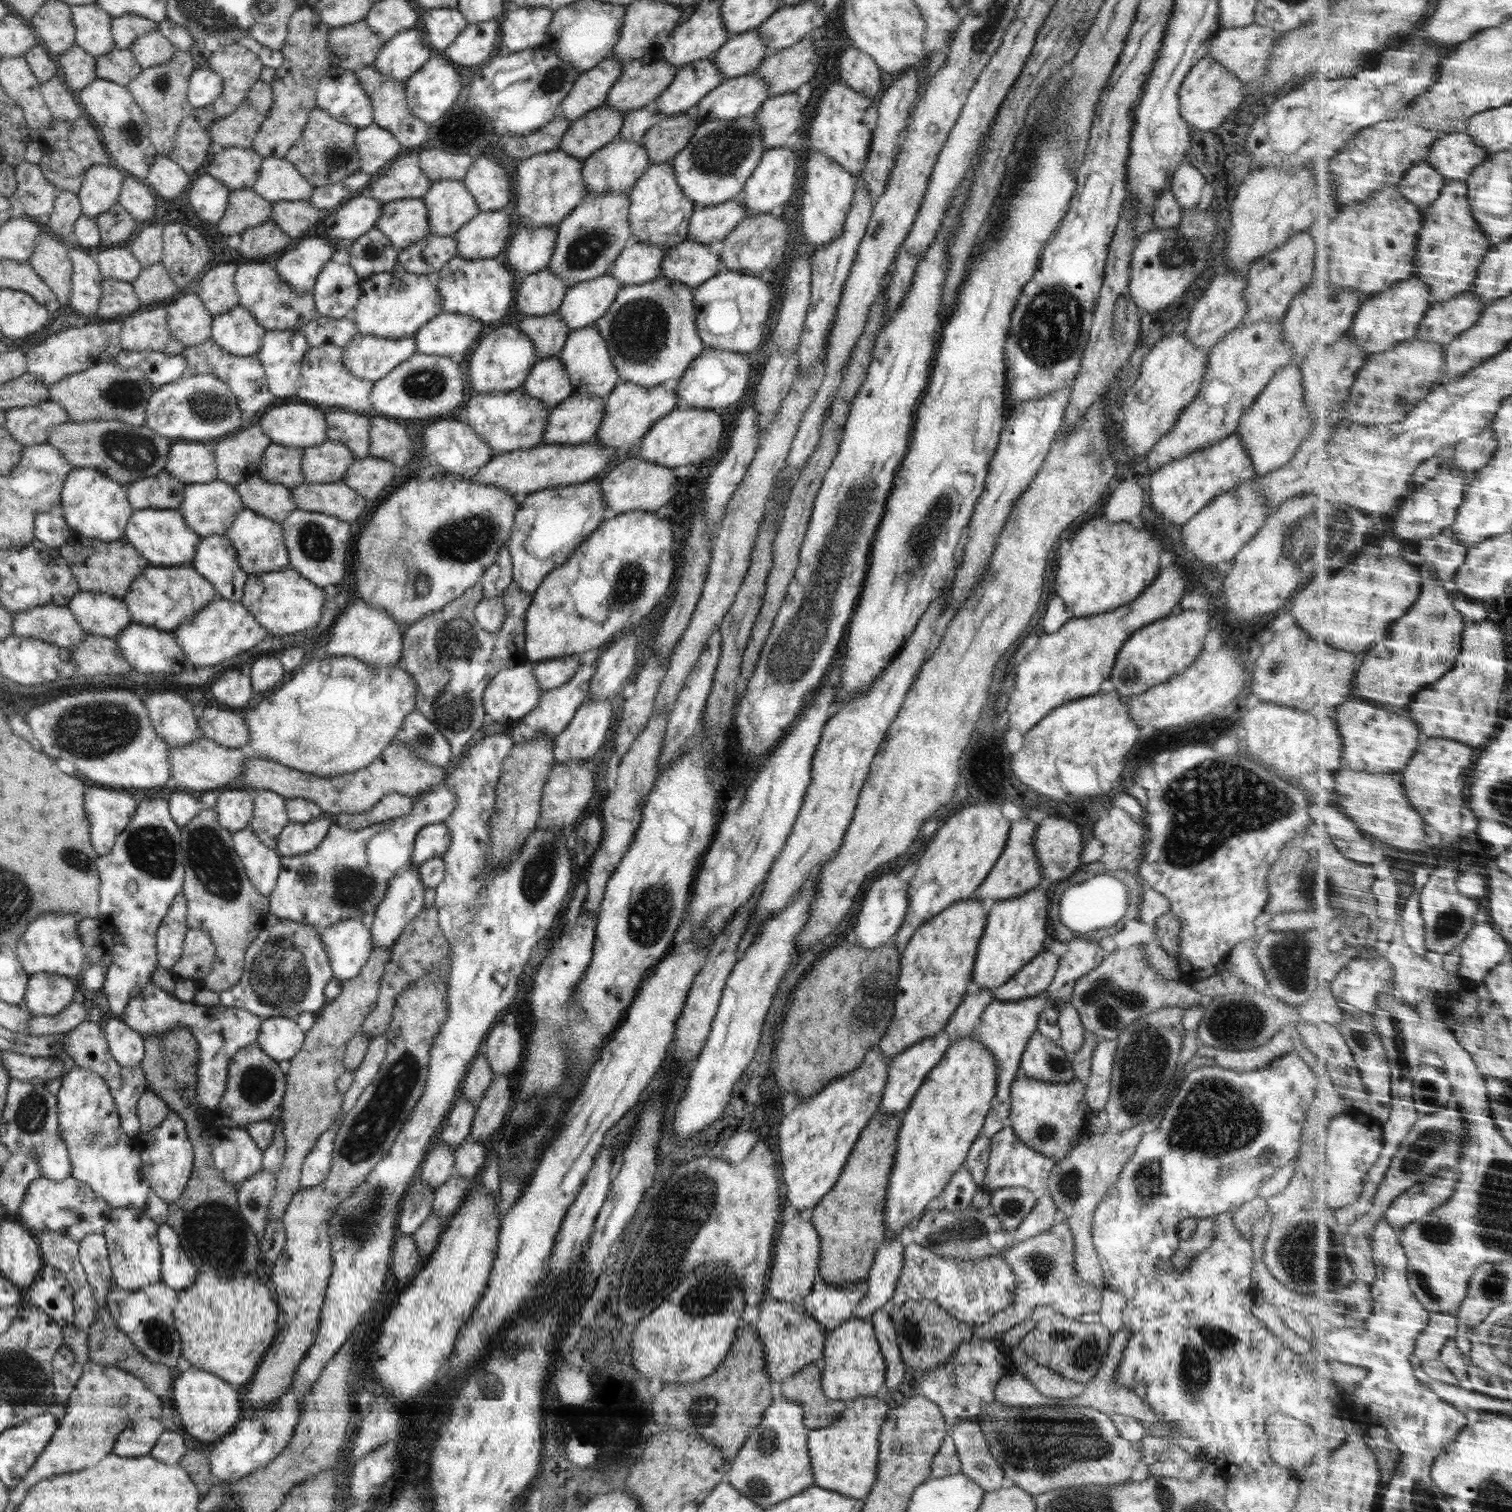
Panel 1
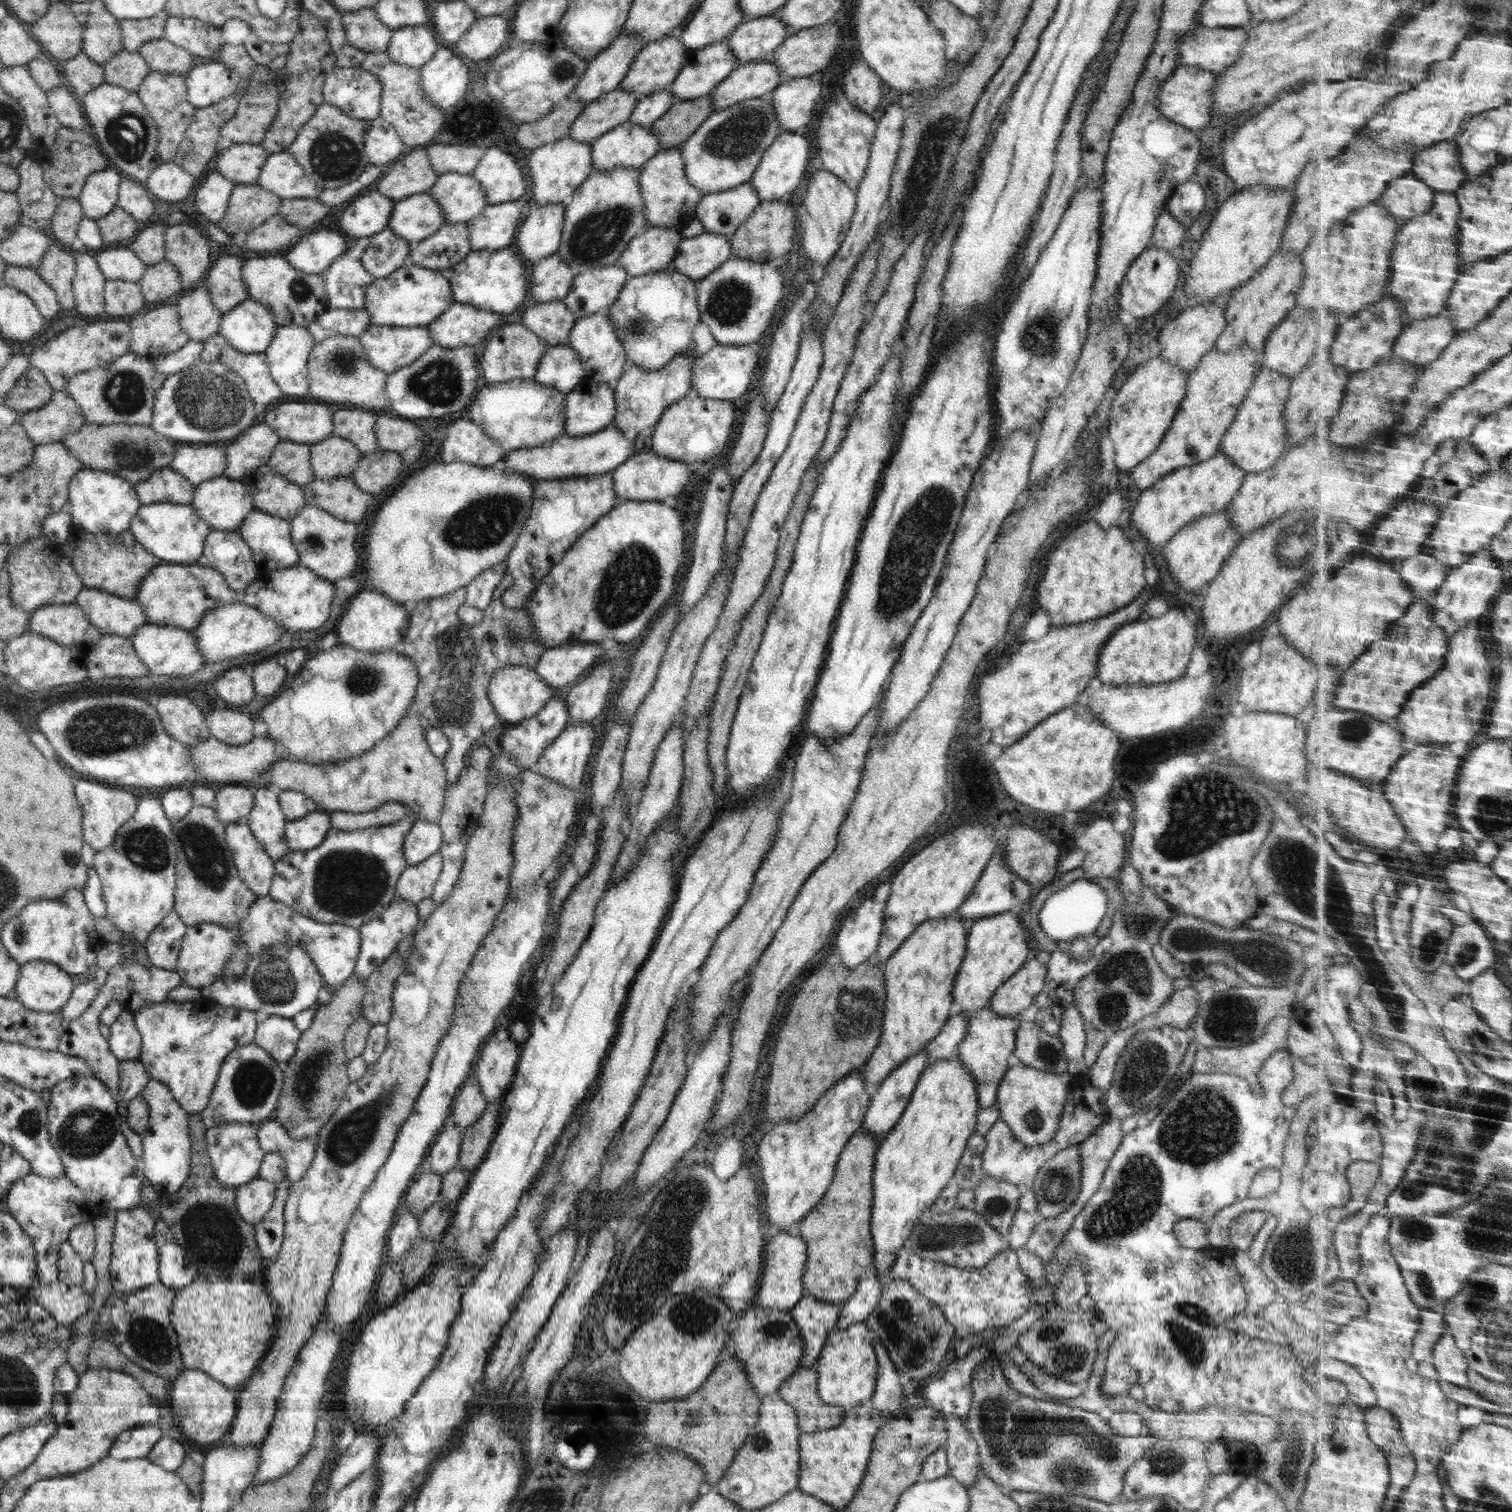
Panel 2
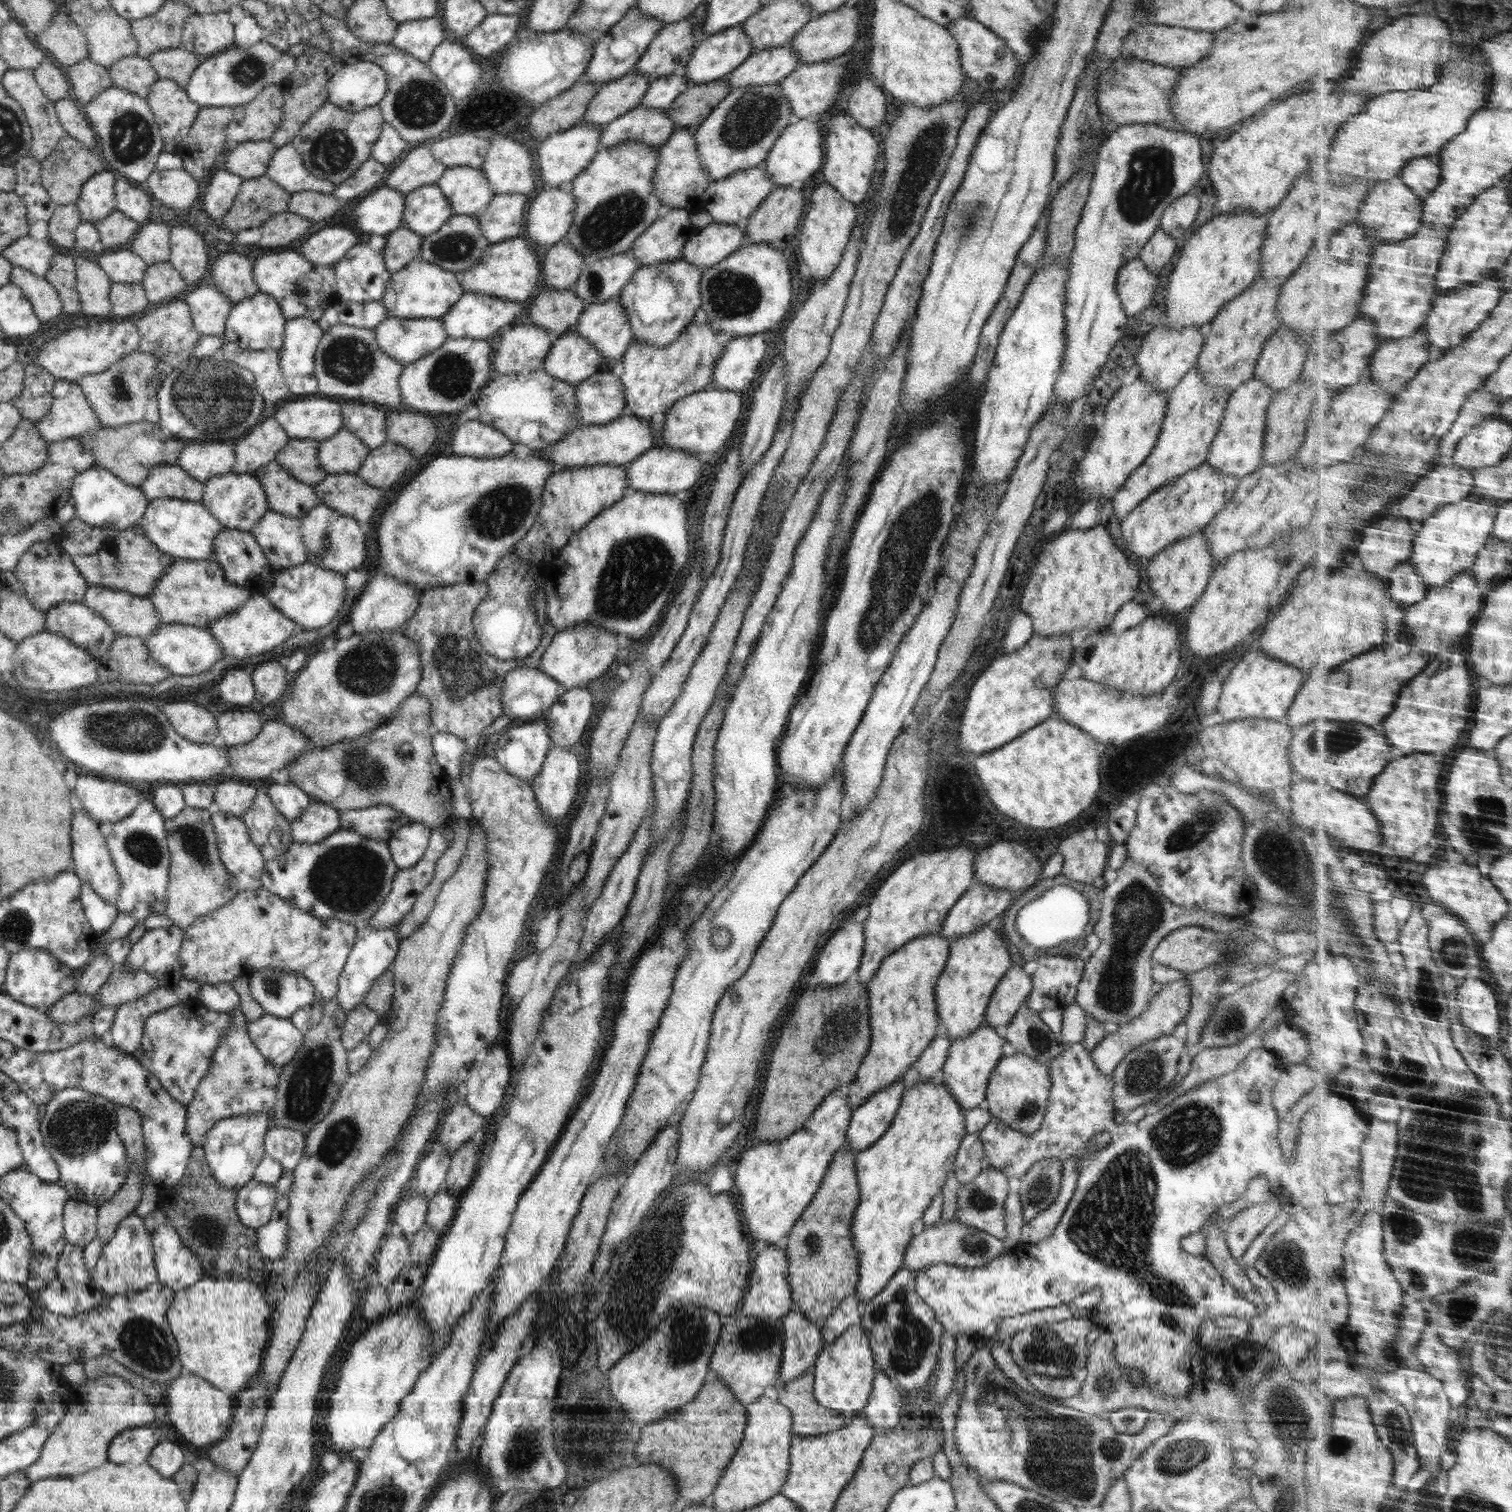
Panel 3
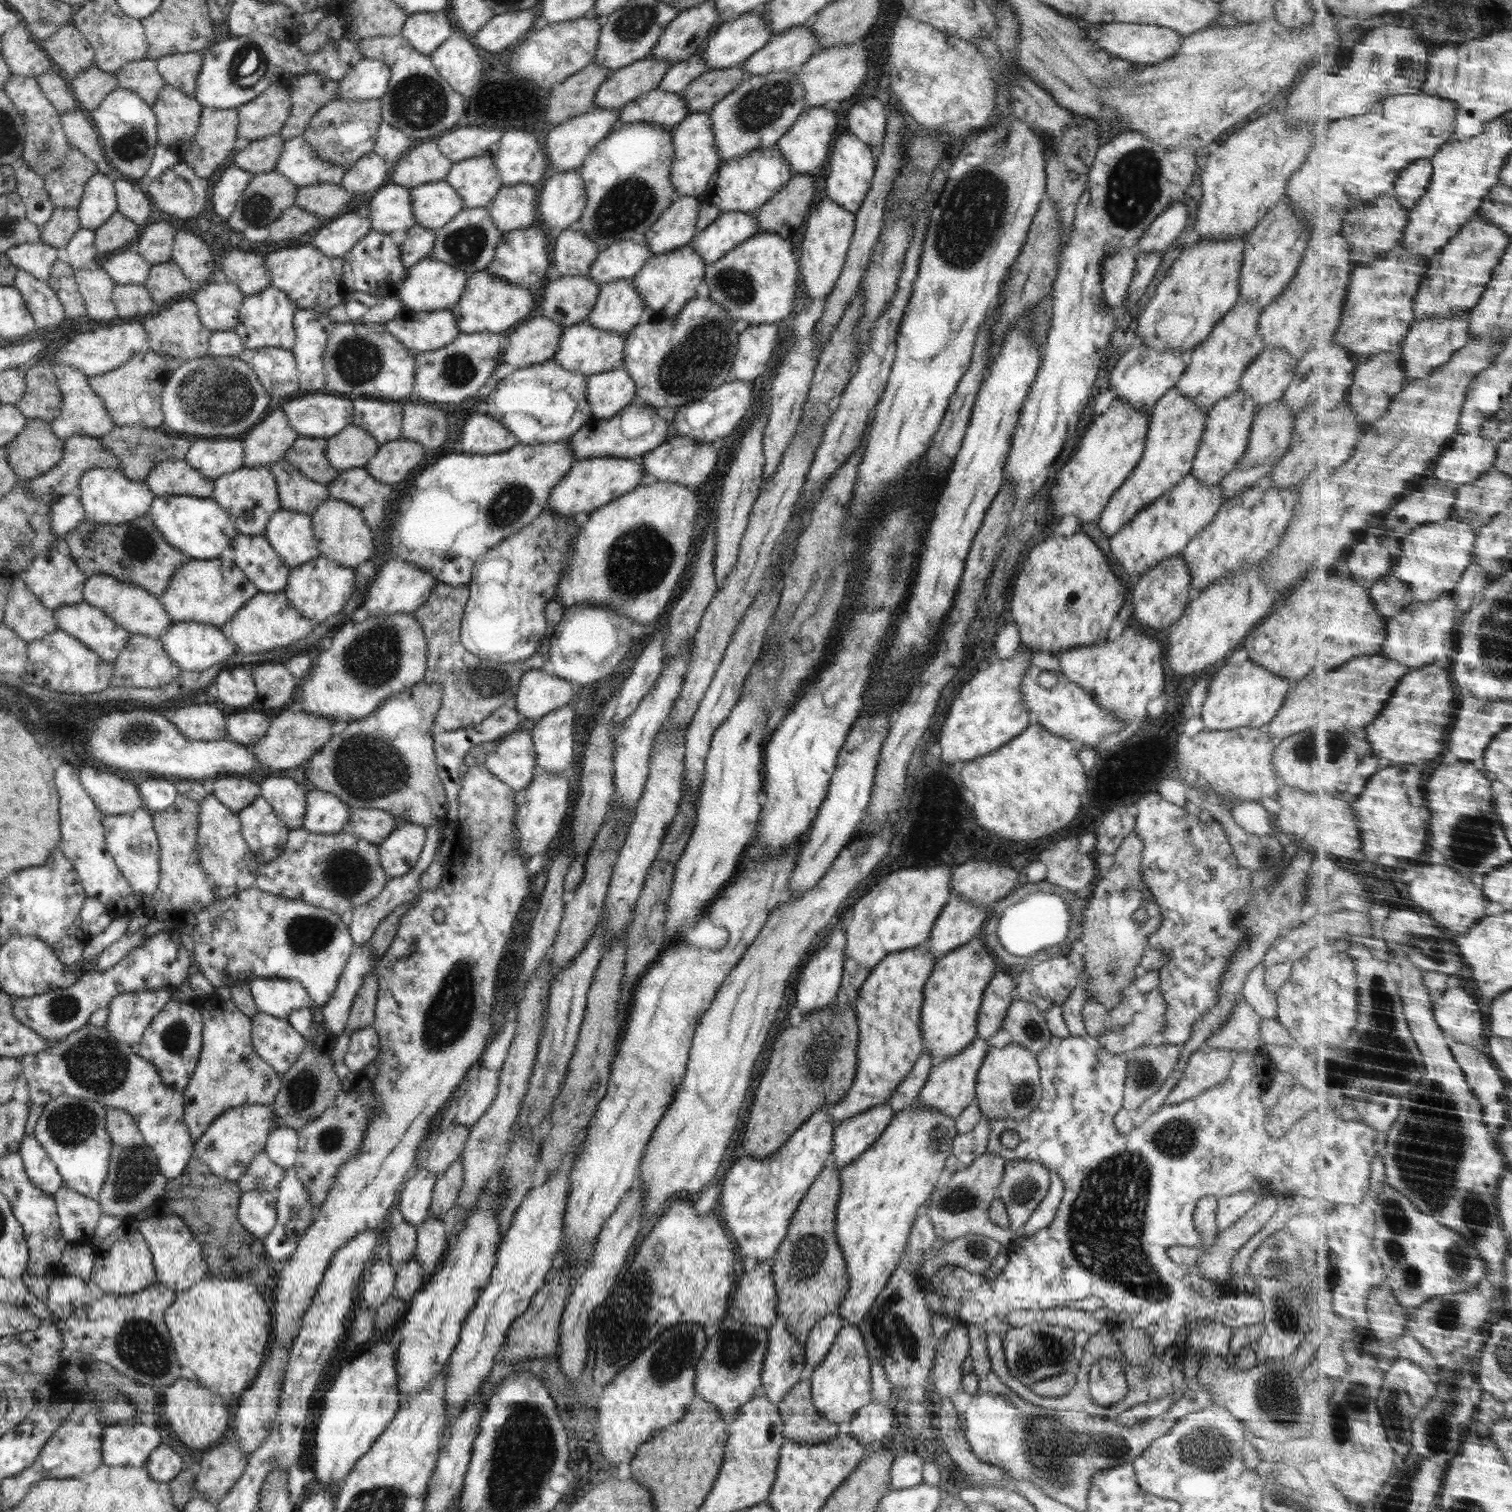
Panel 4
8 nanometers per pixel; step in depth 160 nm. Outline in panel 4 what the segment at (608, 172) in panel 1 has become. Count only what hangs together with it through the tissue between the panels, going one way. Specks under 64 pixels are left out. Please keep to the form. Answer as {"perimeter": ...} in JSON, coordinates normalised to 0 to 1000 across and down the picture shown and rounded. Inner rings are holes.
{"perimeter":[[[433,58],[411,69],[409,76],[409,82],[431,81],[444,87],[455,74],[454,69],[450,63]]]}

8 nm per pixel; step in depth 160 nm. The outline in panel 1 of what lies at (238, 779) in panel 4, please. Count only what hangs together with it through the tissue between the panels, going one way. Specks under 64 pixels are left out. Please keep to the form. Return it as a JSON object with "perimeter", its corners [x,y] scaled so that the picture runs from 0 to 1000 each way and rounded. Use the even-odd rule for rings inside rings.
{"perimeter":[[[151,521],[144,523],[142,538],[146,546],[153,551],[165,547],[168,539],[168,525]]]}

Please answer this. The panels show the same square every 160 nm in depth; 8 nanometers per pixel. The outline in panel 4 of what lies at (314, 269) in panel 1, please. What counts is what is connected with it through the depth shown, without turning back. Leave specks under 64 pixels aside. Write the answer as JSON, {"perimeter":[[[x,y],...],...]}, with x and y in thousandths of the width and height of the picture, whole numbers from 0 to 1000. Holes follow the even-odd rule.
{"perimeter":[[[236,140],[228,141],[222,144],[221,147],[218,147],[217,149],[212,150],[210,156],[207,158],[206,161],[211,166],[213,166],[216,169],[220,171],[226,171],[229,167],[231,167],[234,162],[242,156],[245,153],[245,146],[242,142]]]}

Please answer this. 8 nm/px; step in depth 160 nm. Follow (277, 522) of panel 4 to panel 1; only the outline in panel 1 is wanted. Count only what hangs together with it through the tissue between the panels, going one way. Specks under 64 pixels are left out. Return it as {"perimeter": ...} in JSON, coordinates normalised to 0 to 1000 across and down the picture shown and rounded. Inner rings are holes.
{"perimeter":[[[160,337],[149,351],[150,356],[157,364],[159,376],[164,380],[185,378],[191,374],[191,366],[189,364],[186,346],[174,342],[165,337]]]}

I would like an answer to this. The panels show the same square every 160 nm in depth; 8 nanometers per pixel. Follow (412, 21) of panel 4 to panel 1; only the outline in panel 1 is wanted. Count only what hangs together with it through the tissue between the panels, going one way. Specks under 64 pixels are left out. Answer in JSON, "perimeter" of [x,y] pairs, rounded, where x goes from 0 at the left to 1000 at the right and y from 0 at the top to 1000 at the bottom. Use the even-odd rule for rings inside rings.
{"perimeter":[[[277,17],[265,21],[253,28],[247,46],[263,54],[272,51],[287,36]]]}

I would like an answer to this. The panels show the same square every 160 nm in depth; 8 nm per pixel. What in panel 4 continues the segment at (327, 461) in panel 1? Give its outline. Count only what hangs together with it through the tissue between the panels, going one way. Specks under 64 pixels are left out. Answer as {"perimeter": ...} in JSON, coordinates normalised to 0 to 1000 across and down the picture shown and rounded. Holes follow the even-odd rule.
{"perimeter":[[[231,280],[216,290],[216,303],[223,311],[241,309],[251,297],[251,294],[240,283]]]}

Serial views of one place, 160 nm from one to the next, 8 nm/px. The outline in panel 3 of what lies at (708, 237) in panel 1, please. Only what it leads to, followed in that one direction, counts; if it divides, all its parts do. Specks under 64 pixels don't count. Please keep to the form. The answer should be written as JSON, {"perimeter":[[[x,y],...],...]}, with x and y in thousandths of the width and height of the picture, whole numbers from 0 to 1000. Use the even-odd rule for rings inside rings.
{"perimeter":[[[504,107],[501,110],[484,114],[478,119],[470,120],[466,126],[465,138],[470,142],[472,147],[486,148],[492,151],[496,142],[499,142],[499,140],[512,124],[513,124],[513,122],[509,119],[505,107]]]}

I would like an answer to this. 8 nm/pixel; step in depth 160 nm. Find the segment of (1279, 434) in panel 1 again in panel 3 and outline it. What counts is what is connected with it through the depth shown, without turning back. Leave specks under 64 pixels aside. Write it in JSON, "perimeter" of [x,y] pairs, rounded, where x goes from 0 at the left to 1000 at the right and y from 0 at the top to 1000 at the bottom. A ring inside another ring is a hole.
{"perimeter":[[[831,250],[823,251],[813,261],[807,283],[801,292],[798,306],[806,312],[819,316],[829,312],[835,307],[837,272],[844,258]]]}

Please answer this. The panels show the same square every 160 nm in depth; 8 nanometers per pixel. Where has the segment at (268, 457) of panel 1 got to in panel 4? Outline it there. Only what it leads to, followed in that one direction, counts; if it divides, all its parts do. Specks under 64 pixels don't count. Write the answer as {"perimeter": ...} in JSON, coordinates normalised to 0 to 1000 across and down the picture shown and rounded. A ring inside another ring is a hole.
{"perimeter":[[[198,288],[189,298],[188,303],[192,305],[202,316],[217,321],[223,312],[216,303],[216,290]]]}

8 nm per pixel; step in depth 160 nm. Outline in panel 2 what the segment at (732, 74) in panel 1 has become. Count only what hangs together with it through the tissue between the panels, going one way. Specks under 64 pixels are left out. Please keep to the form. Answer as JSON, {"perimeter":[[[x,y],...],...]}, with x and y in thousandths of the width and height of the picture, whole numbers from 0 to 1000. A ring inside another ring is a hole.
{"perimeter":[[[512,10],[491,14],[481,26],[483,35],[489,43],[511,40],[511,34],[521,24],[521,16]]]}

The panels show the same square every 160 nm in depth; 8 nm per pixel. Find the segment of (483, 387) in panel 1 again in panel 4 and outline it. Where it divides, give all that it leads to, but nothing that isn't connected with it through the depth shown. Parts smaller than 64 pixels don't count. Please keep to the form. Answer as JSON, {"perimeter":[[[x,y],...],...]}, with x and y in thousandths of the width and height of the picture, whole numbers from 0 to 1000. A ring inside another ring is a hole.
{"perimeter":[[[360,208],[351,209],[334,221],[332,229],[335,241],[340,244],[365,238],[372,217]]]}

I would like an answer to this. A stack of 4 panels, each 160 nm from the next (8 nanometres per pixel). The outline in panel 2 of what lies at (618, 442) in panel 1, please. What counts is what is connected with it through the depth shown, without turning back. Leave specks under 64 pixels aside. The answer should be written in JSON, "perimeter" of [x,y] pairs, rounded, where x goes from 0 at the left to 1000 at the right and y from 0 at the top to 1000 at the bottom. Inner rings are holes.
{"perimeter":[[[454,232],[448,234],[442,239],[440,243],[433,245],[424,244],[417,239],[412,244],[411,249],[405,257],[407,258],[407,274],[406,274],[405,282],[409,282],[412,287],[416,284],[425,286],[433,280],[438,275],[438,273],[445,268],[446,265],[457,261],[457,253],[458,251],[459,233]]]}

